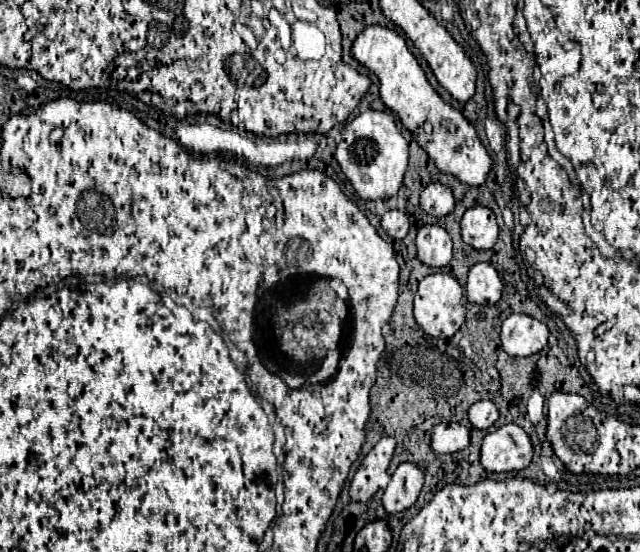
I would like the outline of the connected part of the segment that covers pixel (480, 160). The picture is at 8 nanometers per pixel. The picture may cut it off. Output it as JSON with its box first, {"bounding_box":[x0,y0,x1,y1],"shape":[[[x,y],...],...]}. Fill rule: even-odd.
{"bounding_box":[350,25,492,185],"shape":[[[370,25],[358,33],[350,53],[360,65],[378,77],[382,103],[398,115],[400,123],[408,131],[412,131],[416,143],[428,153],[428,157],[442,173],[450,173],[466,185],[484,185],[492,165],[488,151],[480,143],[474,127],[466,121],[466,117],[444,103],[442,97],[432,89],[422,67],[406,47],[404,37],[388,27]]]}

